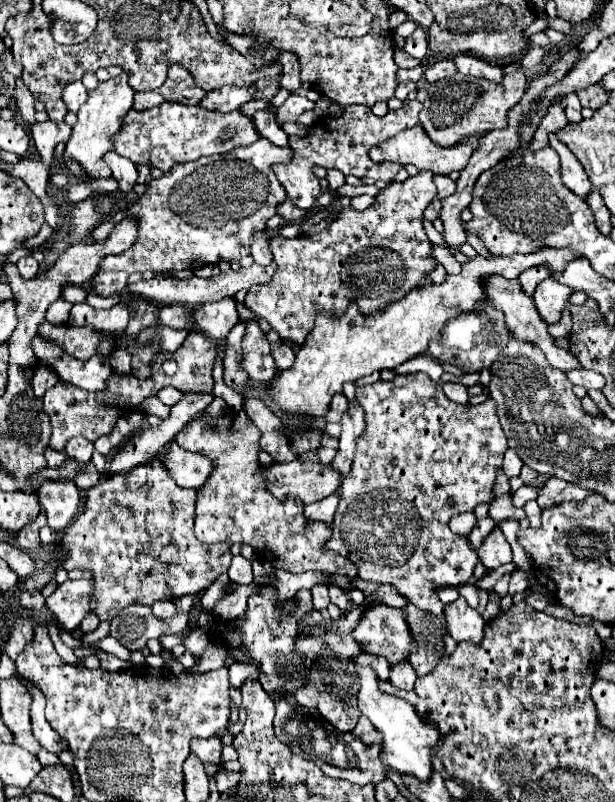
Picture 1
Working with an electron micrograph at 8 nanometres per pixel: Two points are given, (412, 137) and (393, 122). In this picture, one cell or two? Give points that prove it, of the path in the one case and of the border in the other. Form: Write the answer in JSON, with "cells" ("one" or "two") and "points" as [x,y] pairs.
{"cells":"two","points":[[398,166],[395,166],[394,163],[373,162],[369,156],[369,150],[373,146],[396,136],[399,132],[407,130],[407,128],[420,125]]}

